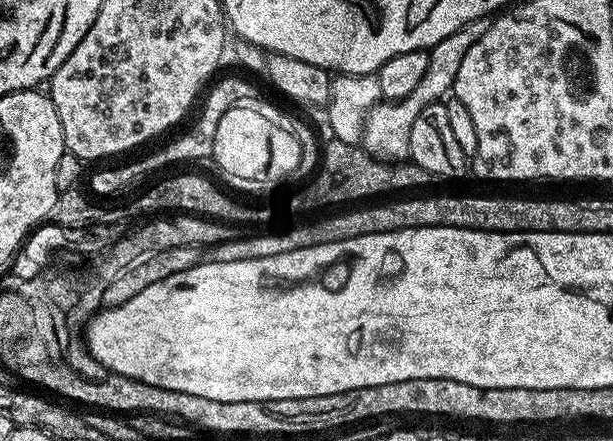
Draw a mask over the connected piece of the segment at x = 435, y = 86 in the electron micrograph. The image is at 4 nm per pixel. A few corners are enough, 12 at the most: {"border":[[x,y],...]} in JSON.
{"border":[[477,18],[431,46],[428,72],[401,102],[368,111],[360,141],[391,164],[409,159],[412,124],[453,91]]}

